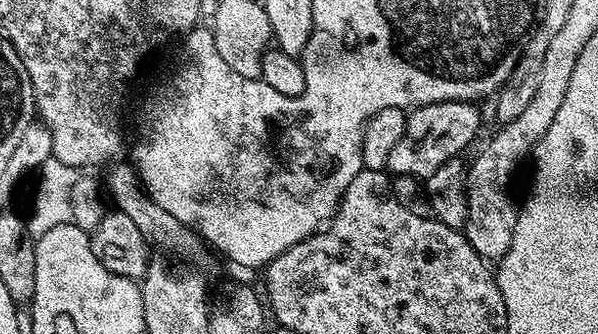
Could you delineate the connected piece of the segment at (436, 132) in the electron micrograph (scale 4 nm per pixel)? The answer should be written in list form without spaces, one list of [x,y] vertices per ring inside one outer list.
[[[447,101],[412,108],[405,116],[403,137],[389,154],[388,170],[397,175],[415,175],[425,181],[444,162],[460,156],[464,147],[476,137],[481,127],[481,111],[477,107],[480,106],[473,101]]]

